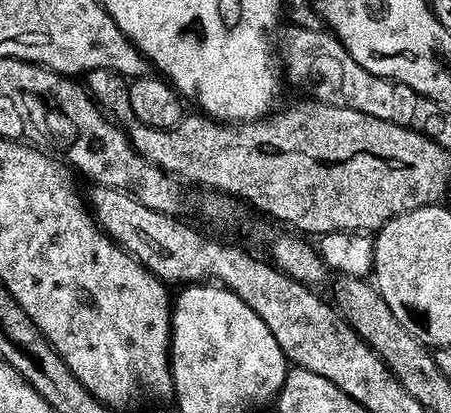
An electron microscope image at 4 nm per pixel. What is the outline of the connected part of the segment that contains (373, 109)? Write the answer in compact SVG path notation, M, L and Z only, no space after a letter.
M288 25L288 30L282 31L283 43L277 46L277 54L281 59L285 78L304 86L310 97L316 102L324 102L337 108L353 108L353 112L365 112L365 116L377 116L377 120L389 120L389 124L407 126L411 122L415 98L413 88L403 84L403 114L397 112L397 100L391 92L392 78L382 78L357 64L353 56L349 56L347 49L334 34L326 29L314 31L312 29Z

